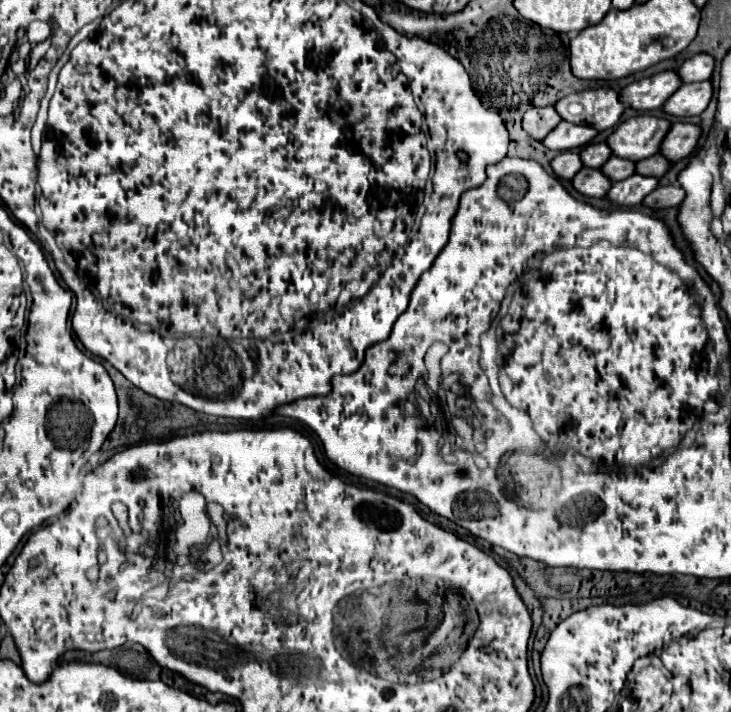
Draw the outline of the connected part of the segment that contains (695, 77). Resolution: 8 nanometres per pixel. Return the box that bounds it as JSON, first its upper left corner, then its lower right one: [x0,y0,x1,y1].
[678,53,714,83]

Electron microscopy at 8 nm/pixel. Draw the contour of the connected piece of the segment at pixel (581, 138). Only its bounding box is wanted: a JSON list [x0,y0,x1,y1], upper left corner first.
[542,121,598,151]

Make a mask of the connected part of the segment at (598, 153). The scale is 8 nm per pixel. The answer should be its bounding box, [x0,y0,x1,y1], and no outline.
[582,143,612,167]

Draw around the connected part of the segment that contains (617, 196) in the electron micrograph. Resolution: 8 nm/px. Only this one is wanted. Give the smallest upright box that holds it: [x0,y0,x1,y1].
[608,175,658,205]

